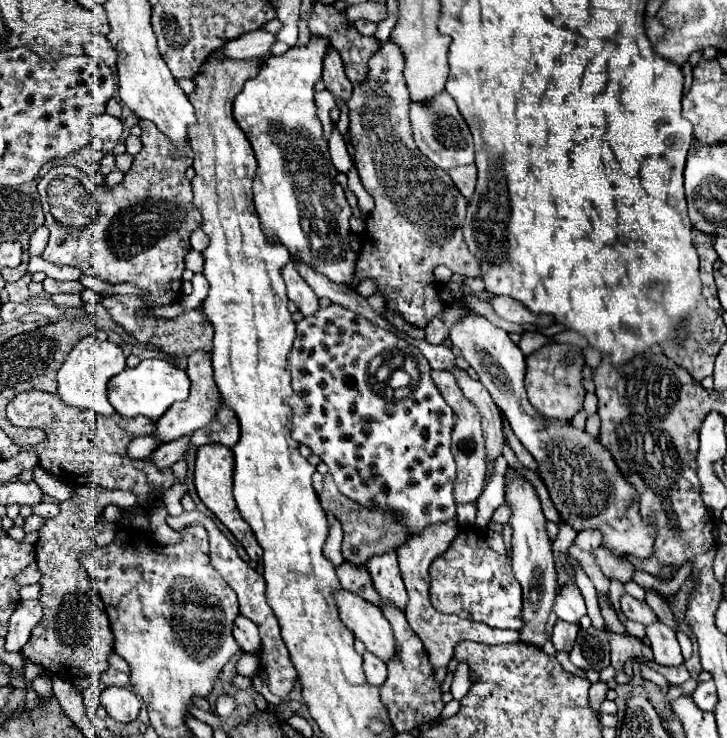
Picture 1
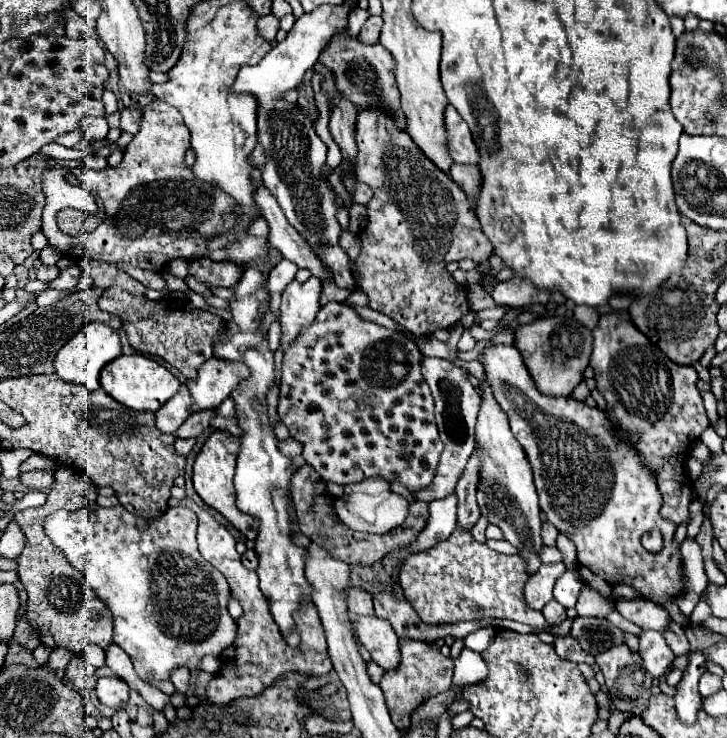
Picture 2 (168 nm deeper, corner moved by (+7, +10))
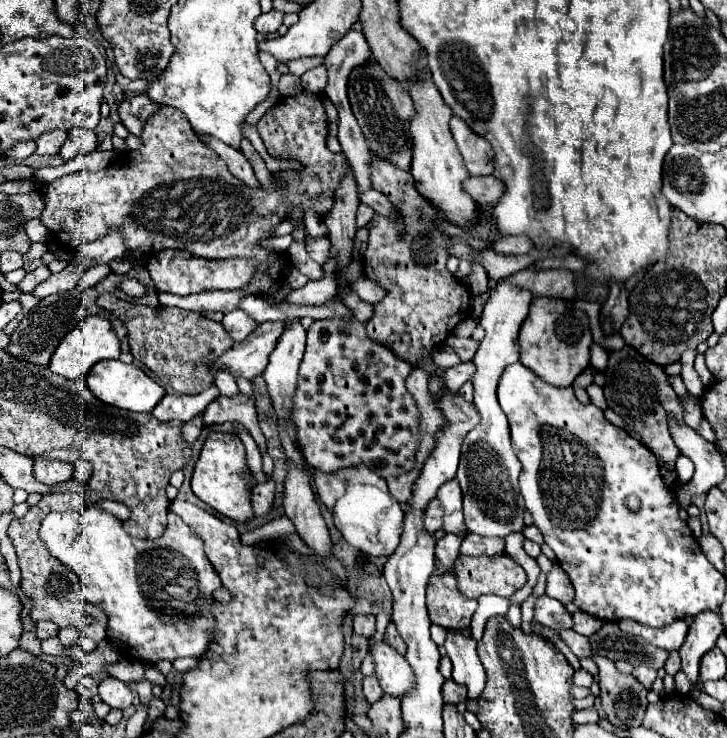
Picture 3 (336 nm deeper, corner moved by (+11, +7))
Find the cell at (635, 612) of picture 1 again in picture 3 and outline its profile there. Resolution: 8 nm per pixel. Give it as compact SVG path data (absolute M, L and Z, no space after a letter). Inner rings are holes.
M619 620L617 622L621 626L623 632L641 636L645 640L649 640L649 644L665 648L665 650L677 650L681 648L685 636L687 636L687 624L683 620L675 620L669 626L661 626L661 628L651 628L645 624L639 624L635 620Z

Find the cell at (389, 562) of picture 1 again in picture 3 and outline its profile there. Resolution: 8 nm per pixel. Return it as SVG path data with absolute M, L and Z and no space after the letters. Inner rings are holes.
M389 622L387 630L385 630L385 640L387 640L399 654L405 654L405 652L407 652L407 644L405 644L405 640L401 638L401 634L397 632L397 628L395 628L393 622Z

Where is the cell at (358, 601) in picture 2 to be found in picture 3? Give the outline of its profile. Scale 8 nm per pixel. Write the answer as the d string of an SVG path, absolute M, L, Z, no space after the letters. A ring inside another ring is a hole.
M357 614L353 616L353 630L371 638L375 634L375 616L373 614Z

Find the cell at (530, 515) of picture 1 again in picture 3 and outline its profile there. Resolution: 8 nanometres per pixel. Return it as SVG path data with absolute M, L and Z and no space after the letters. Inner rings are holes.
M503 280L491 290L489 300L483 308L479 324L485 328L485 338L479 344L479 350L473 356L473 364L477 372L473 376L473 404L479 412L479 424L465 436L461 448L461 462L457 470L457 480L463 490L463 512L465 526L469 532L489 536L489 530L521 530L525 502L519 490L519 472L521 462L511 448L509 424L505 412L501 412L497 402L497 380L507 364L519 360L517 348L517 332L529 312L531 296L529 292L521 292L521 288L509 288Z

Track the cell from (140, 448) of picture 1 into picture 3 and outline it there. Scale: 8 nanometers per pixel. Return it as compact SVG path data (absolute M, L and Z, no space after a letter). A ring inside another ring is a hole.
M209 386L197 396L179 396L179 394L167 394L153 410L153 416L161 422L169 420L181 420L189 422L195 416L199 416L209 402L213 402L219 396L219 390L215 386Z

